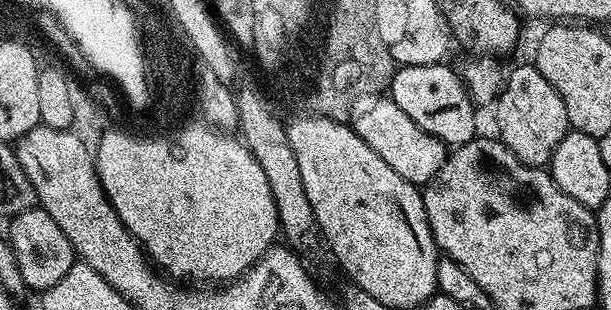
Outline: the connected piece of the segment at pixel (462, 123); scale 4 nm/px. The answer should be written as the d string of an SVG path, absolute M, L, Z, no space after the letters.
M401 64L395 70L390 88L390 100L398 103L410 119L424 132L444 142L448 147L464 145L477 136L477 106L469 96L459 72L448 65L412 66Z

